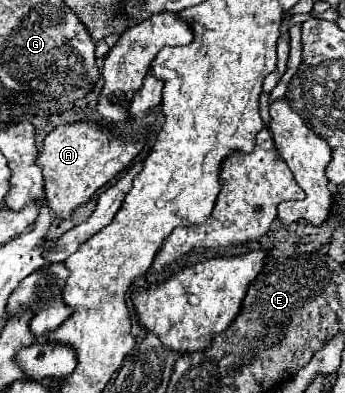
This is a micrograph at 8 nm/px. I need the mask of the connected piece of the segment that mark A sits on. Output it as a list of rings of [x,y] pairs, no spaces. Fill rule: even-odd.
[[[91,122],[57,126],[51,134],[47,134],[43,142],[43,152],[35,160],[43,168],[45,194],[53,214],[59,220],[71,220],[75,208],[89,202],[89,198],[101,186],[105,186],[121,170],[125,170],[131,160],[141,152],[141,148],[143,140],[111,136]]]

